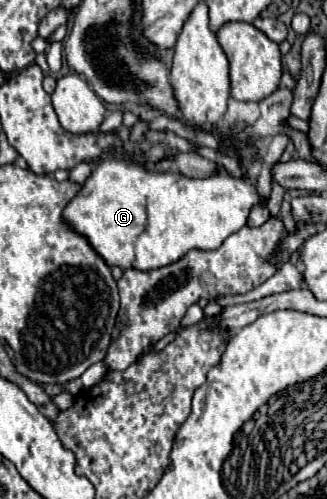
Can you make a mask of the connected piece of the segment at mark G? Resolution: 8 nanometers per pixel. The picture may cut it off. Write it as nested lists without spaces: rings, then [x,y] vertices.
[[[226,134],[218,136],[220,152],[234,154],[240,158],[240,168],[244,170],[242,178],[234,178],[226,170],[216,170],[208,178],[188,178],[180,172],[154,172],[144,164],[132,162],[132,152],[114,150],[110,156],[100,160],[92,176],[84,182],[78,196],[66,206],[64,218],[70,222],[70,226],[76,232],[88,238],[92,248],[106,260],[108,266],[154,270],[154,268],[174,264],[190,250],[204,250],[204,252],[216,250],[230,234],[246,226],[248,214],[254,206],[266,204],[264,196],[260,196],[256,188],[256,182],[248,174],[248,168],[256,162],[258,146],[248,144],[248,138],[244,140],[244,146],[234,146],[230,138],[232,136],[226,136]]]

